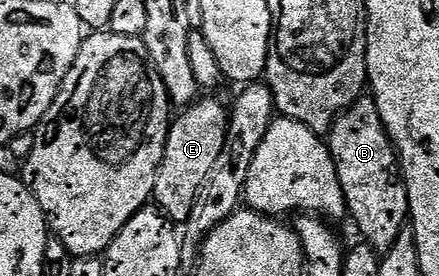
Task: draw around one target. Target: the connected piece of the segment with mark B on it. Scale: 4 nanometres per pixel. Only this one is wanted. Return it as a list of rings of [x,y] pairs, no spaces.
[[[364,96],[340,115],[331,126],[329,145],[337,164],[337,176],[340,177],[341,188],[344,190],[350,220],[355,221],[356,228],[367,237],[364,238],[366,245],[373,247],[376,252],[392,250],[400,236],[408,229],[411,205],[401,159],[394,142],[387,134],[385,124],[379,115],[379,108],[374,100]]]

